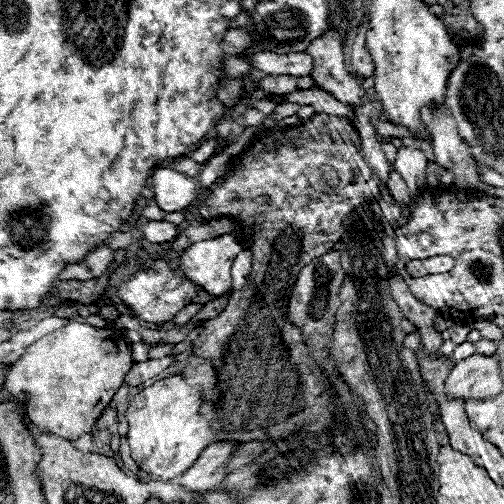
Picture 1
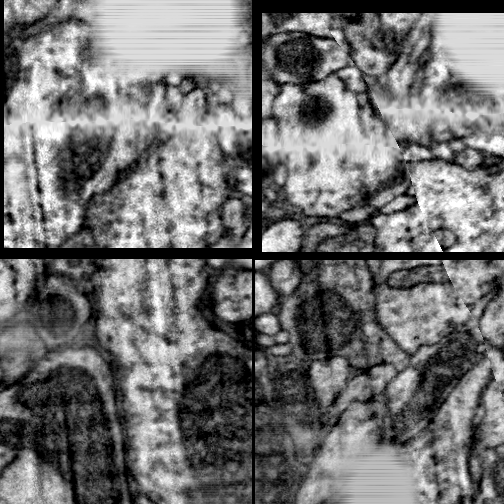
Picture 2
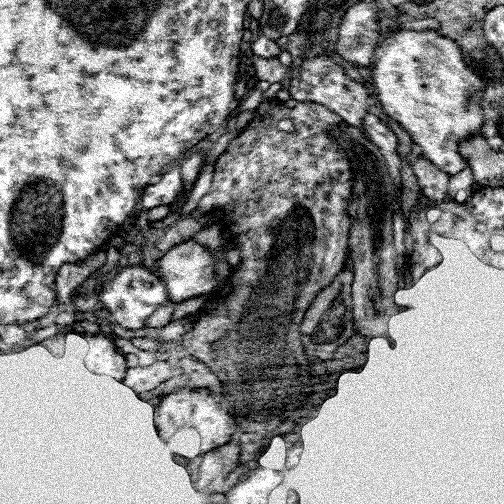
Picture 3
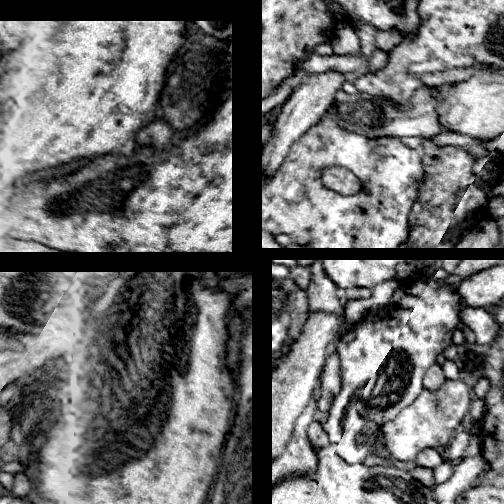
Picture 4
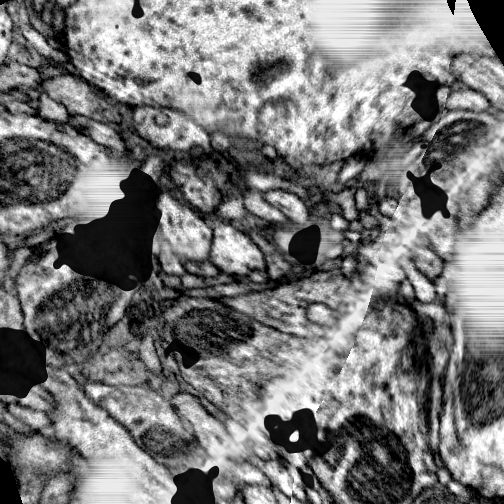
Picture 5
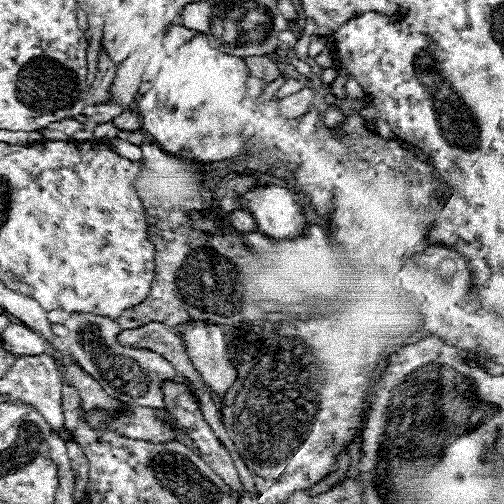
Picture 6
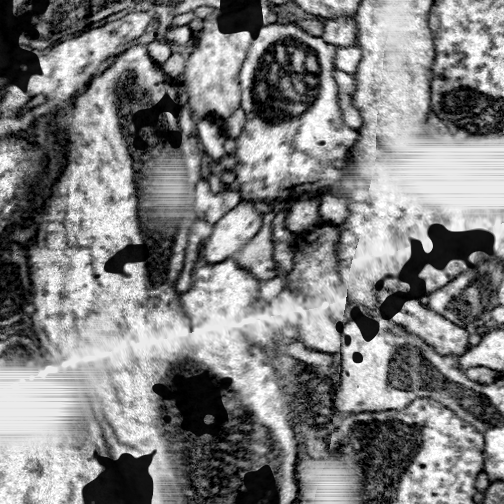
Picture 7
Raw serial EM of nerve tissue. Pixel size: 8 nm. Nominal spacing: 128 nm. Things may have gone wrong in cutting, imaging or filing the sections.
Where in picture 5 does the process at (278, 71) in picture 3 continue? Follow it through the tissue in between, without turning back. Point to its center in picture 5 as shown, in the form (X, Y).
(388, 207)

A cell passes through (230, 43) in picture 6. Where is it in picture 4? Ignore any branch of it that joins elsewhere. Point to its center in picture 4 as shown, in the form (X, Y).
(356, 439)

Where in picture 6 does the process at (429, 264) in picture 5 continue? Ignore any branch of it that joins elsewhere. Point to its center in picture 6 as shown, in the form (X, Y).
(99, 114)

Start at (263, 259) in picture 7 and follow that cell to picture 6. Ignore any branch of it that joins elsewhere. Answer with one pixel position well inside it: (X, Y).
(255, 241)

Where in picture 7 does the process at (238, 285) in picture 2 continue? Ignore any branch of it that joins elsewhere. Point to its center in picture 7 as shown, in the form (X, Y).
(221, 291)

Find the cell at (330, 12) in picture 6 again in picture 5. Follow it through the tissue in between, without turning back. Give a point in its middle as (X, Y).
(482, 74)

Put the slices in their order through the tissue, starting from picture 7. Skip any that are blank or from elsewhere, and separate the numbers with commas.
7, 4, 2, 6, 5, 1, 3

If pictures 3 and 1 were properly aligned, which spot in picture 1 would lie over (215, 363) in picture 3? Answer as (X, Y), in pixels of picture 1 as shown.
(213, 363)

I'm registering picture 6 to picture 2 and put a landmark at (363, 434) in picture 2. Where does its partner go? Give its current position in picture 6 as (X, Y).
(166, 383)

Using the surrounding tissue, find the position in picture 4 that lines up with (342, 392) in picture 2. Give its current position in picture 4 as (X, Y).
(13, 386)

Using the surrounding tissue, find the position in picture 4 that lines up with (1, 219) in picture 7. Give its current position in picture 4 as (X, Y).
(169, 181)

